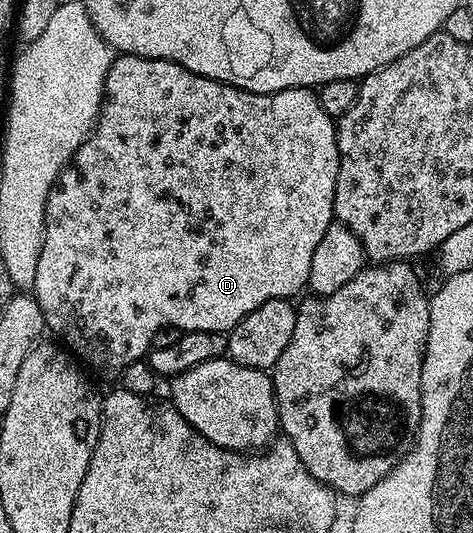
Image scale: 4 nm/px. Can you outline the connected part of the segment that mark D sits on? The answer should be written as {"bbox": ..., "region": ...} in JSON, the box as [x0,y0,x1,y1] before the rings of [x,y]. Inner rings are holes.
{"bbox":[32,54,338,373],"region":[[[125,54],[113,58],[110,73],[104,86],[104,100],[100,106],[100,116],[96,119],[96,126],[92,128],[92,134],[88,136],[87,141],[76,151],[76,156],[73,157],[72,162],[56,178],[56,183],[52,187],[52,192],[48,194],[48,200],[46,201],[42,253],[38,253],[38,274],[34,277],[34,285],[32,286],[38,305],[42,309],[45,328],[49,332],[53,331],[57,335],[55,338],[73,356],[79,357],[81,355],[94,370],[119,373],[126,369],[126,365],[141,362],[147,356],[152,347],[154,333],[158,333],[160,327],[176,327],[181,333],[186,331],[219,331],[227,333],[231,331],[234,325],[238,325],[238,321],[242,321],[242,317],[246,317],[246,313],[258,309],[258,305],[262,305],[271,299],[291,300],[293,298],[292,295],[298,294],[300,290],[303,292],[308,286],[310,261],[314,258],[314,249],[318,249],[318,241],[322,241],[326,229],[334,222],[332,206],[334,205],[334,193],[336,192],[336,182],[338,181],[336,124],[337,120],[331,119],[326,113],[326,109],[322,109],[319,94],[311,87],[282,89],[281,91],[263,95],[262,93],[250,93],[237,87],[231,87],[222,81],[214,81],[210,77],[202,77],[198,73],[190,73],[190,69],[186,69],[174,61],[147,59],[146,57]]]}

